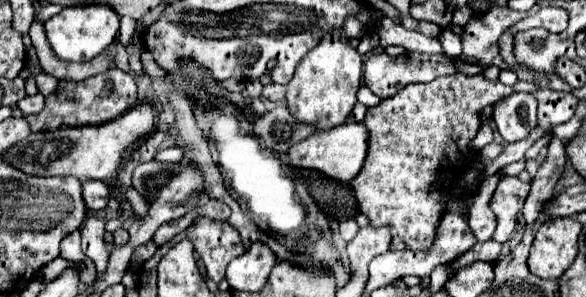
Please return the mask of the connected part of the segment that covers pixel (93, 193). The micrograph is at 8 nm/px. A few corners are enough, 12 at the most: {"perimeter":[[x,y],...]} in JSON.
{"perimeter":[[87,180],[83,200],[87,210],[109,204],[109,188],[101,180]]}

